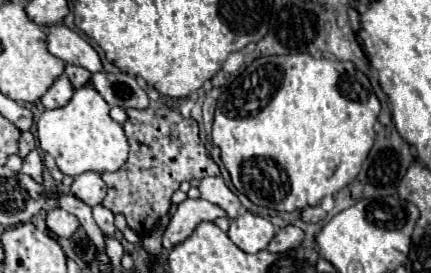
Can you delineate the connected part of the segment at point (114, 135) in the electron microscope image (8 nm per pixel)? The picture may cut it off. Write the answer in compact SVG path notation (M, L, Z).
M84 85L74 91L72 99L58 109L46 109L38 119L38 139L40 147L56 159L56 167L70 177L76 177L84 171L118 171L128 157L128 141L124 129L112 121L108 115L110 107L100 97L100 93Z

